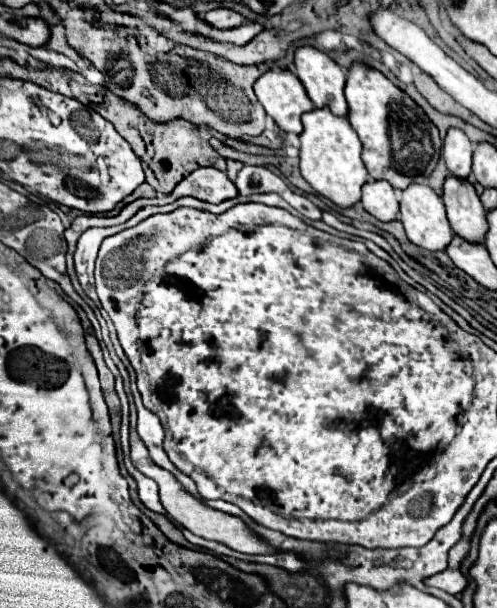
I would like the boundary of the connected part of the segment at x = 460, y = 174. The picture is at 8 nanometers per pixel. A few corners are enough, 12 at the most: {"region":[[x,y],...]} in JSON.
{"region":[[451,128],[443,142],[449,176],[467,180],[473,144]]}

